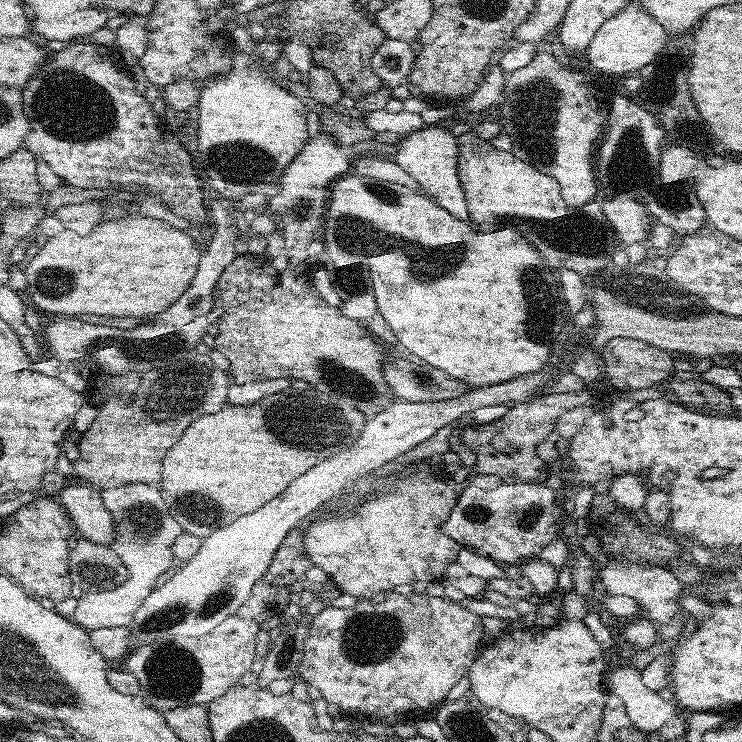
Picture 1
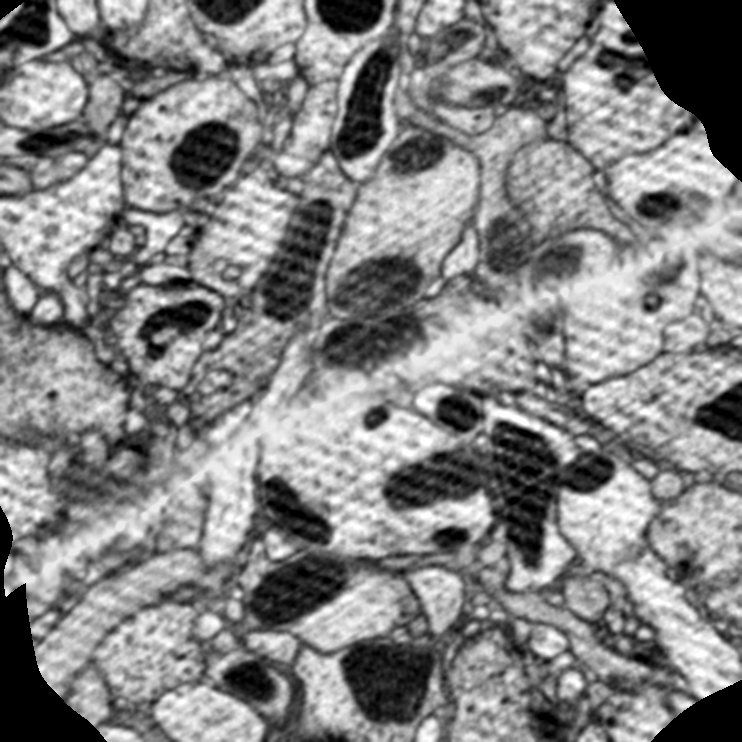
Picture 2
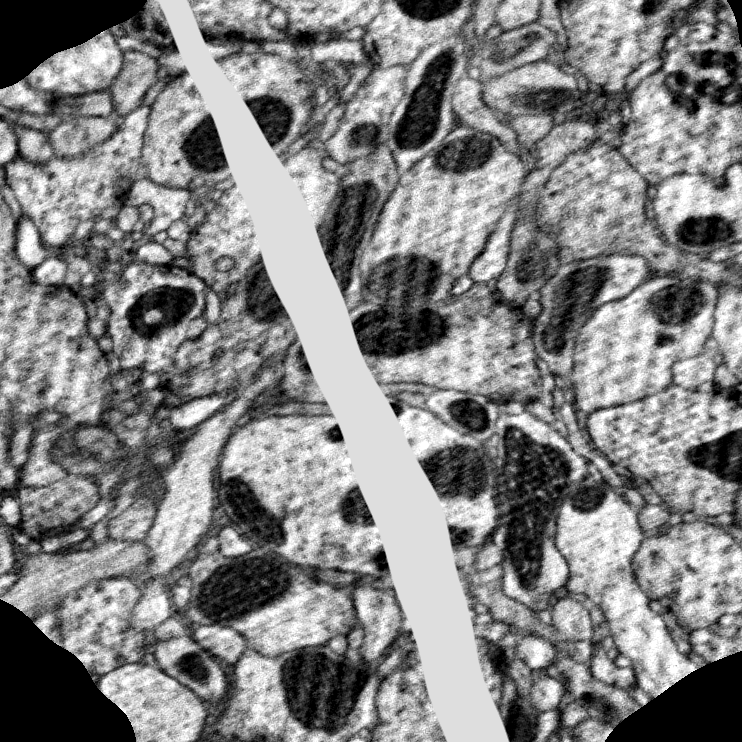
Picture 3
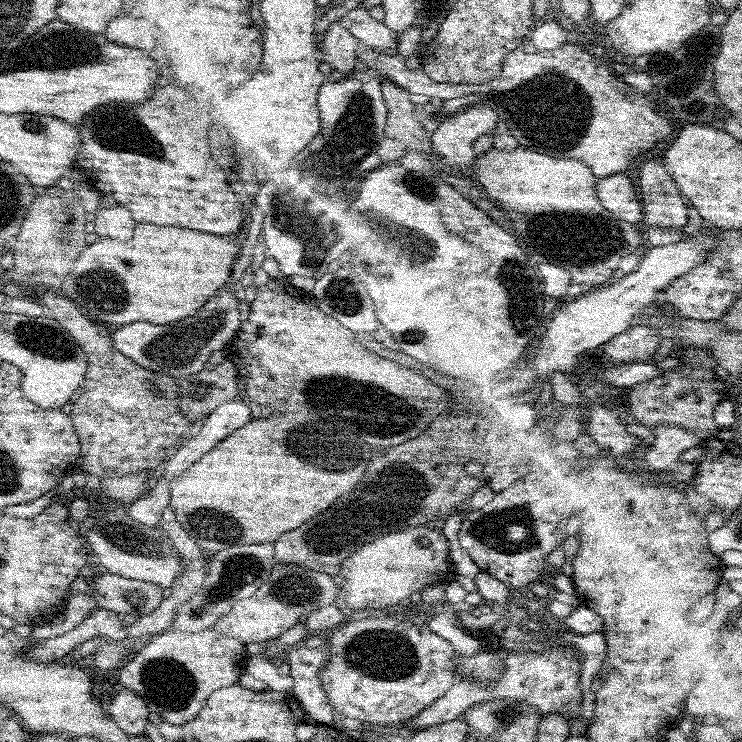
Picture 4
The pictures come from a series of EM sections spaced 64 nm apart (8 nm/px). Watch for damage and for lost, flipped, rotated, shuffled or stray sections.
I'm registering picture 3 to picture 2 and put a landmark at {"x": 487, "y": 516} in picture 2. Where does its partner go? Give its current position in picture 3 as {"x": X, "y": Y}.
{"x": 493, "y": 518}

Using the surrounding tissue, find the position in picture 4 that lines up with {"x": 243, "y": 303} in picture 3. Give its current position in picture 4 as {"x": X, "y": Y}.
{"x": 424, "y": 497}

